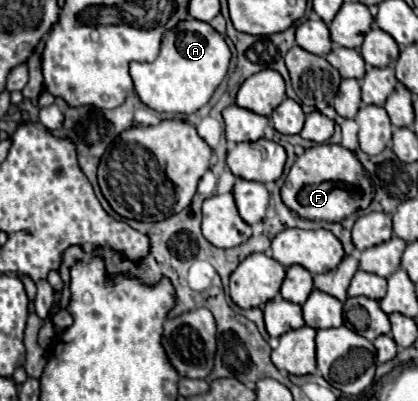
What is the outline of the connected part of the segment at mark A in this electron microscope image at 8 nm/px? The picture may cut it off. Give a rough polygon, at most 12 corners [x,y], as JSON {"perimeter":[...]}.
{"perimeter":[[186,17],[152,63],[130,63],[136,95],[196,113],[228,73],[230,49]]}

